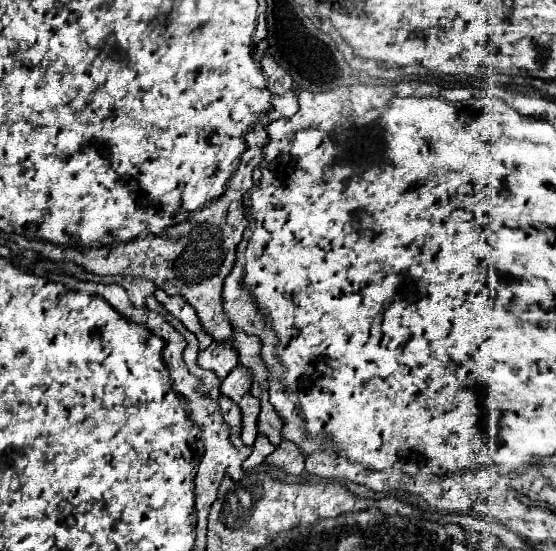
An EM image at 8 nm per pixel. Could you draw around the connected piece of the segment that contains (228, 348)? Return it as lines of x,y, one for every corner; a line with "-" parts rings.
210,344
204,352
198,354
196,364
204,370
214,372
220,380
224,380
224,376
228,376
228,372
232,372
232,368
236,368
236,352
232,348
232,344

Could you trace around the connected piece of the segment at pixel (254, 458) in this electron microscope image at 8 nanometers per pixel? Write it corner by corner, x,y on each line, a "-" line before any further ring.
260,436
260,438
256,438
256,442
254,442
254,446
252,446
252,454
244,460
244,464
242,464
242,468
244,468
244,472
250,472
250,470
254,470
256,466
260,466
262,462
264,462
264,458
268,456
268,454
272,454
274,452
274,446
264,438
264,436

